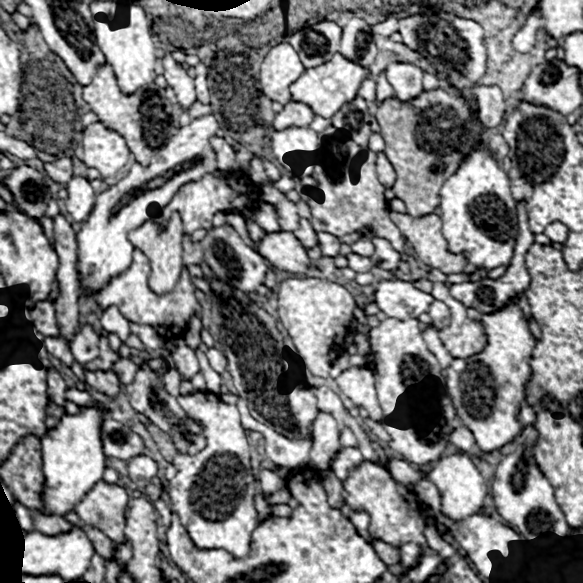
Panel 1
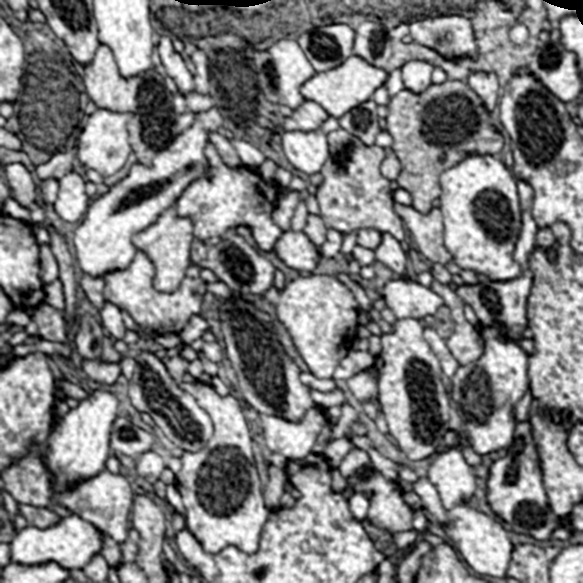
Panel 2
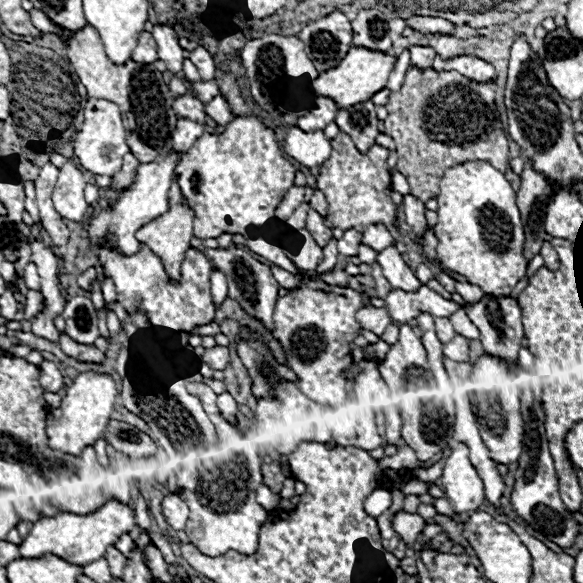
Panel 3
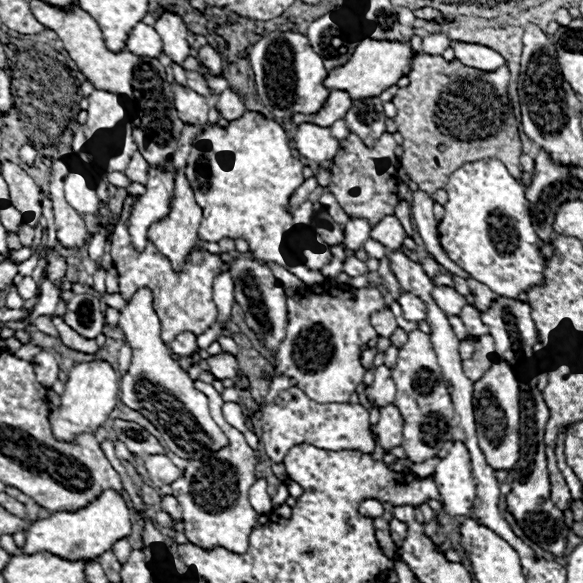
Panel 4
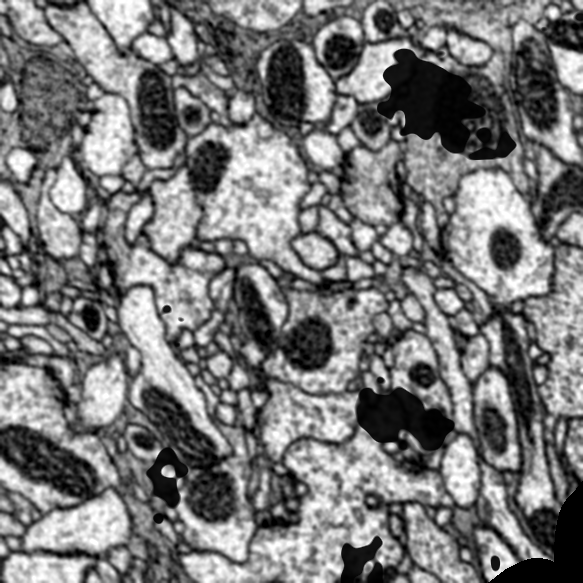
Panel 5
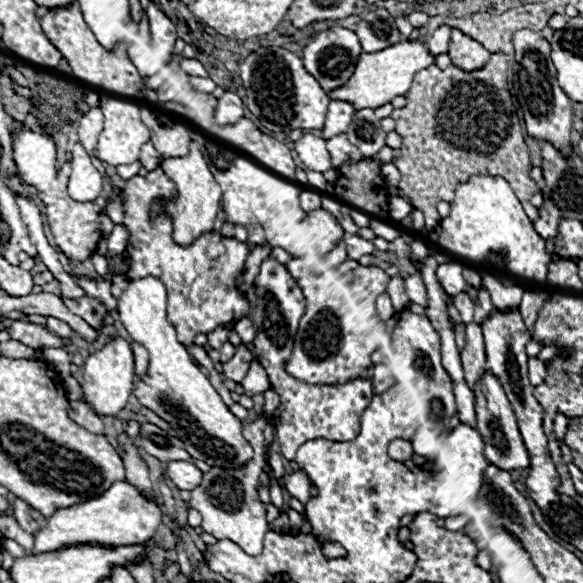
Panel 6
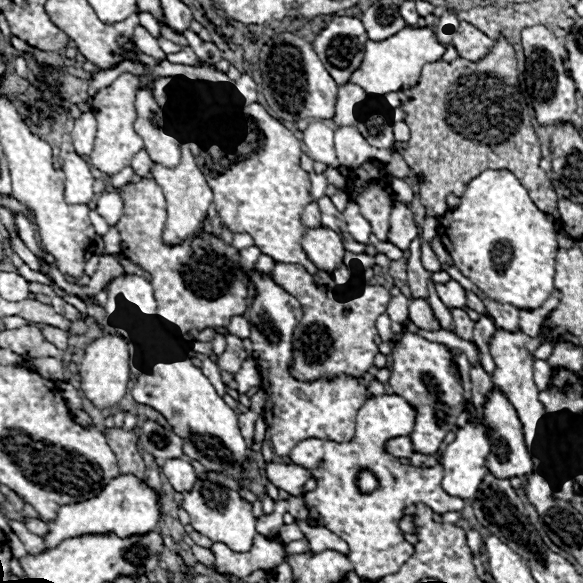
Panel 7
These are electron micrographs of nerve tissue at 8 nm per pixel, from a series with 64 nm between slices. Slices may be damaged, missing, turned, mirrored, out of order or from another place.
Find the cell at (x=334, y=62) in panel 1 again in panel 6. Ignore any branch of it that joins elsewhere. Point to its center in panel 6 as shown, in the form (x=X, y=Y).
(x=381, y=77)

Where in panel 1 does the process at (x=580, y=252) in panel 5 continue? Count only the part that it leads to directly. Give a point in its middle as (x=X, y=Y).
(x=573, y=384)

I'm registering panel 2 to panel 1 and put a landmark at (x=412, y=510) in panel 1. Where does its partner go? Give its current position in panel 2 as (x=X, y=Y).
(x=404, y=502)

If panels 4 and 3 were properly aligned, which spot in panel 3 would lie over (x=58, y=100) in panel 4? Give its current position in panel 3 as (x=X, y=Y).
(x=57, y=106)

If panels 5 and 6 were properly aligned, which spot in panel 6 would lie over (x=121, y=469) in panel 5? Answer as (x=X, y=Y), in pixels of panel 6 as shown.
(x=128, y=466)

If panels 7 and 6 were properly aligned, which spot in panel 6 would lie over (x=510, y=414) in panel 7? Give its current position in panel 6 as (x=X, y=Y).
(x=507, y=410)

